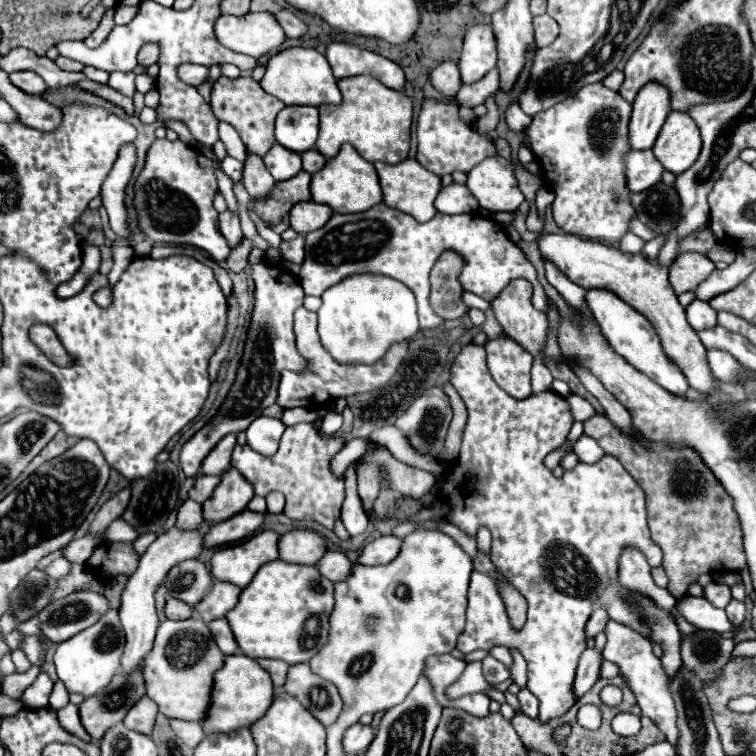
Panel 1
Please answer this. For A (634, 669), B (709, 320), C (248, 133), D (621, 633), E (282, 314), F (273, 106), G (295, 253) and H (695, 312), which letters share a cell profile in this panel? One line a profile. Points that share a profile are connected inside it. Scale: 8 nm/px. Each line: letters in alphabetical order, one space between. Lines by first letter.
A D
B H
C F
E
G

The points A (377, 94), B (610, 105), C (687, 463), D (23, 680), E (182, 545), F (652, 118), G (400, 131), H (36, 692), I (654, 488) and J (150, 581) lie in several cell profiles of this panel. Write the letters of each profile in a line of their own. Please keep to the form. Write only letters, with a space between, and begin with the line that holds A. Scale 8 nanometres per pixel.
A G
B
C I
D
E J
F
H

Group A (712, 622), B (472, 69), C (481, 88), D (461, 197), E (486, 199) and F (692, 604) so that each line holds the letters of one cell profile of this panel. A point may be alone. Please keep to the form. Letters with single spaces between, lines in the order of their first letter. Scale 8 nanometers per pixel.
A F
B
C
D
E

